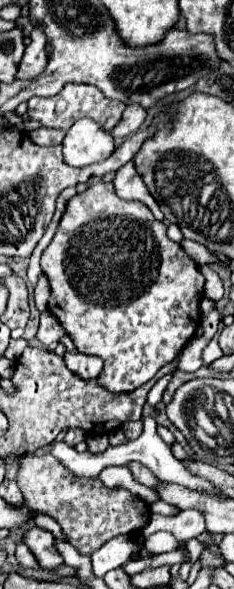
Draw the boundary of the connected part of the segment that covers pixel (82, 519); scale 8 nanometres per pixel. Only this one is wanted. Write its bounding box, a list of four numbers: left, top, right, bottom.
[17,455,149,555]

